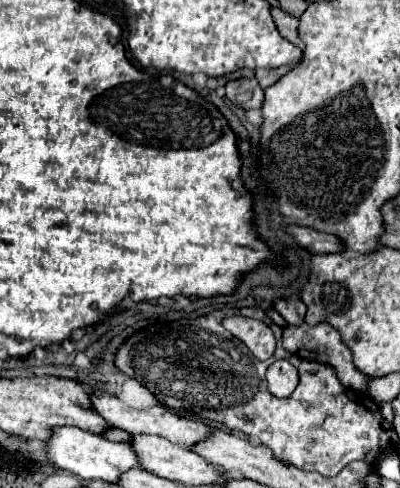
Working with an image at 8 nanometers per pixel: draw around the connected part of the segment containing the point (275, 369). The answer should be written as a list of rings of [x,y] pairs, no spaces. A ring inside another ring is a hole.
[[[274,362],[274,366],[270,366],[266,370],[266,382],[268,382],[268,390],[274,396],[290,396],[292,390],[296,388],[296,368],[294,366],[286,366],[284,362]]]

